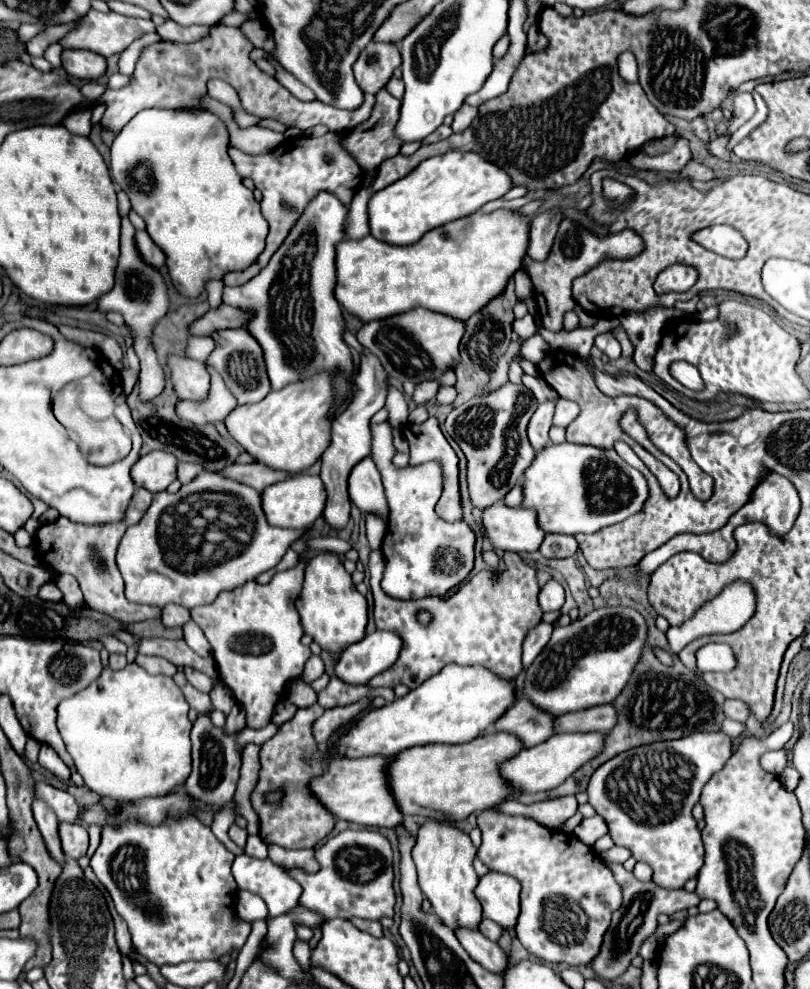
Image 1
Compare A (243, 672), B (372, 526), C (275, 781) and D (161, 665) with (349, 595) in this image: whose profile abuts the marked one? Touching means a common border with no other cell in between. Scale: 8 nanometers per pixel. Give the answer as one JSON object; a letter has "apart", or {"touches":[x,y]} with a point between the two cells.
{"A":{"touches":[298,596]},"B":"apart","C":"apart","D":"apart"}

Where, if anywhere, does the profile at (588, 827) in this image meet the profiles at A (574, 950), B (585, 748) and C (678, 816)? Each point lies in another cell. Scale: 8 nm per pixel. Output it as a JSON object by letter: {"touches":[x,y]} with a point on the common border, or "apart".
{"A":{"touches":[581,840]},"B":"apart","C":{"touches":[604,821]}}

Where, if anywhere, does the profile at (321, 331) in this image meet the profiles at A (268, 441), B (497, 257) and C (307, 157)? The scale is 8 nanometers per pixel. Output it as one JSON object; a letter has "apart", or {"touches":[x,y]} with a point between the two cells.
{"A":{"touches":[307,378]},"B":{"touches":[336,273]},"C":{"touches":[289,233]}}

